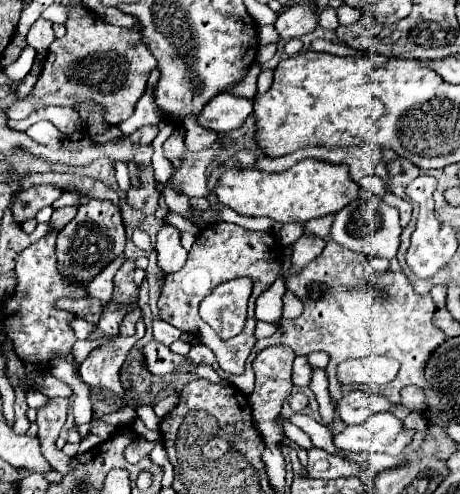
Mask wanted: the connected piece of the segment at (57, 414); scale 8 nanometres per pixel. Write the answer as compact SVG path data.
M53 399L49 401L43 409L37 411L37 427L39 427L39 443L41 443L41 453L49 461L51 467L55 467L59 473L67 473L69 457L63 455L55 447L55 439L59 437L59 431L65 425L67 419L67 405L69 399Z

